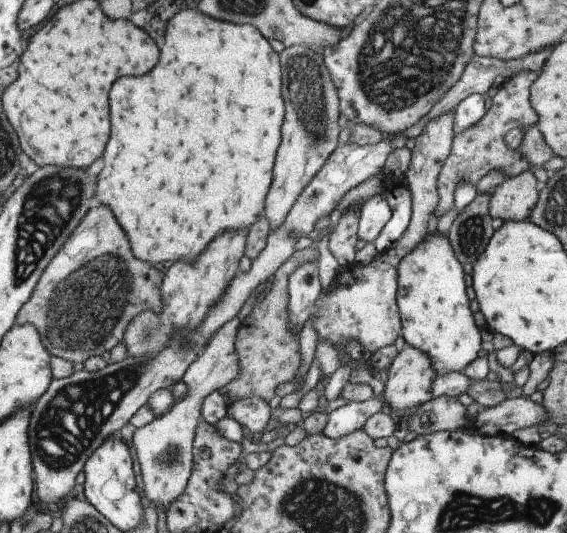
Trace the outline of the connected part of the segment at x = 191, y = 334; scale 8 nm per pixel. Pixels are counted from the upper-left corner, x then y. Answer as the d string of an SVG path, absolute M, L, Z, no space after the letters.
M544 49L539 53L508 61L473 55L459 80L414 125L395 133L393 138L383 135L376 144L360 146L351 143L333 149L292 202L283 222L274 229L269 229L265 246L250 260L250 268L233 275L221 296L207 307L204 317L194 327L173 329L167 344L158 352L149 352L139 357L126 356L121 361L105 365L97 372L73 371L67 378L51 379L31 408L27 429L35 492L43 506L51 508L54 502L71 490L90 454L108 436L117 434L156 390L167 389L181 380L210 336L235 317L243 302L259 284L271 280L272 274L293 254L295 248L303 244L306 234L313 230L313 226L333 212L345 192L369 176L381 172L386 156L395 149L405 147L407 139L417 138L431 119L449 113L462 98L471 93L483 95L493 84L508 79L519 71L538 72L549 53L550 49Z

